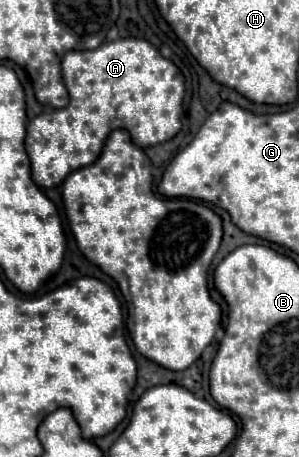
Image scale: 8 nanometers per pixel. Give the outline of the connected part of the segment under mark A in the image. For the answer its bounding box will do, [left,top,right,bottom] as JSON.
[25,39,185,189]

